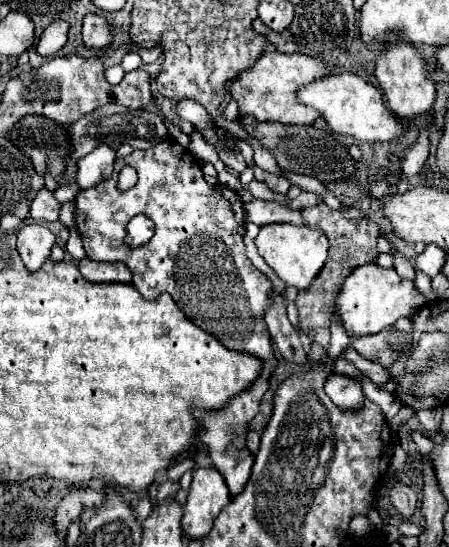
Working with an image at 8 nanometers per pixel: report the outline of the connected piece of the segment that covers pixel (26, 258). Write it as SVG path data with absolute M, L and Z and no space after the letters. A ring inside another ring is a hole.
M24 225L18 233L18 253L28 267L28 271L40 269L40 265L50 257L50 249L56 241L54 233L44 225Z

